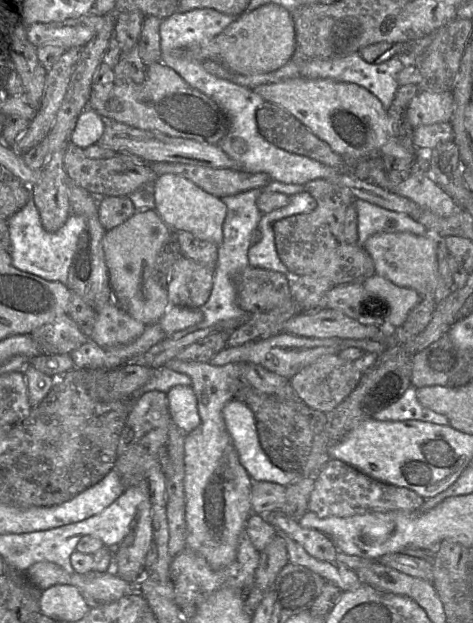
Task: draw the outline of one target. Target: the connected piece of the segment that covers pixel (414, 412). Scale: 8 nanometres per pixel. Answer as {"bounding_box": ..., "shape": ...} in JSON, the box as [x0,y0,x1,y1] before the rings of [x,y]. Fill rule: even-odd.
{"bounding_box":[373,384,449,425],"shape":[[[412,384],[394,403],[373,415],[377,421],[418,420],[438,425],[449,425],[448,418],[420,404],[416,396],[416,387]]]}

